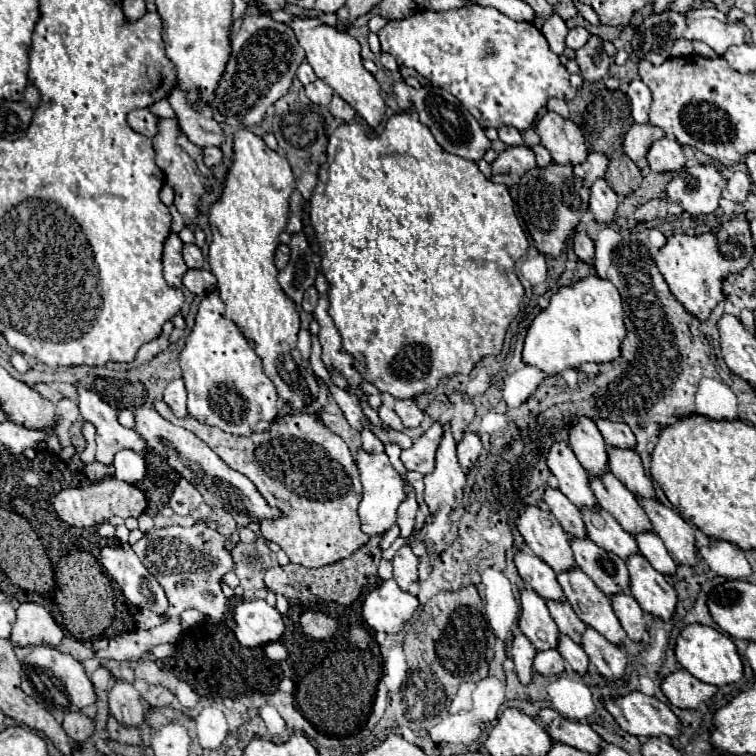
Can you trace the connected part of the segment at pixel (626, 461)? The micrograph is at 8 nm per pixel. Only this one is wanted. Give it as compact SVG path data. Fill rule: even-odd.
M609 448L609 470L611 474L621 480L621 484L631 490L637 498L655 498L655 490L651 480L643 472L641 458L635 450L619 450Z

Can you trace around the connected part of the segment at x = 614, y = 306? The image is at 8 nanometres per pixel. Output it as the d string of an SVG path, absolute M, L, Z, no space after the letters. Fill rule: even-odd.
M587 276L561 288L551 298L549 306L531 322L523 346L523 362L539 368L547 376L557 376L563 370L577 368L587 362L601 364L617 360L623 338L623 308L617 288L607 280Z

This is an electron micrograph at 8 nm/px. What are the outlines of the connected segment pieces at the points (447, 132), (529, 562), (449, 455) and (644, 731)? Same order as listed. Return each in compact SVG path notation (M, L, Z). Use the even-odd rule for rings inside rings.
M395 82L393 88L395 88L395 98L399 104L399 110L405 112L405 110L415 108L419 112L419 122L431 130L431 134L435 136L435 140L447 154L455 154L465 160L479 162L483 158L483 154L491 148L491 140L485 136L485 130L469 114L469 110L465 110L461 106L461 102L457 102L457 98L453 98L453 94L449 94L441 88L415 90L415 88L407 86L405 82Z
M519 552L515 556L515 566L519 576L527 586L531 586L545 600L563 600L565 594L557 582L555 572L531 552Z
M445 424L445 434L437 450L435 470L425 476L425 504L429 506L431 516L437 514L443 504L455 510L463 502L465 474L457 462L455 448L457 444L451 436L449 424Z
M631 692L617 700L607 698L603 704L613 714L617 724L637 738L675 738L681 734L679 718L667 704L657 698L645 696L641 692Z

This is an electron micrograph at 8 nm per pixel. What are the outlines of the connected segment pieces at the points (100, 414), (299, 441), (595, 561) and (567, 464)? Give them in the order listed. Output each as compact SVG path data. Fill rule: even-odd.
M77 388L79 390L79 410L83 420L91 422L97 432L97 462L111 464L113 456L129 448L141 456L149 452L147 442L133 430L125 428L117 420L117 410L103 402L95 392Z
M163 400L155 402L155 410L169 422L193 432L233 470L243 472L271 506L283 512L279 520L263 520L261 536L279 544L291 562L319 568L351 556L369 536L361 532L357 506L361 502L361 482L355 460L347 444L335 436L321 420L303 412L275 418L271 428L249 438L231 436L219 428L205 426L193 416L177 418Z
M569 538L569 540L577 566L595 582L595 586L605 596L629 592L629 572L627 564L621 558L601 550L589 538Z
M561 442L553 444L553 448L547 454L547 466L559 480L559 484L561 484L559 490L577 508L583 508L583 506L595 508L597 506L597 498L595 498L595 494L591 494L591 488L589 488L589 474L579 464L579 460L575 458L573 450L567 444L561 444Z

